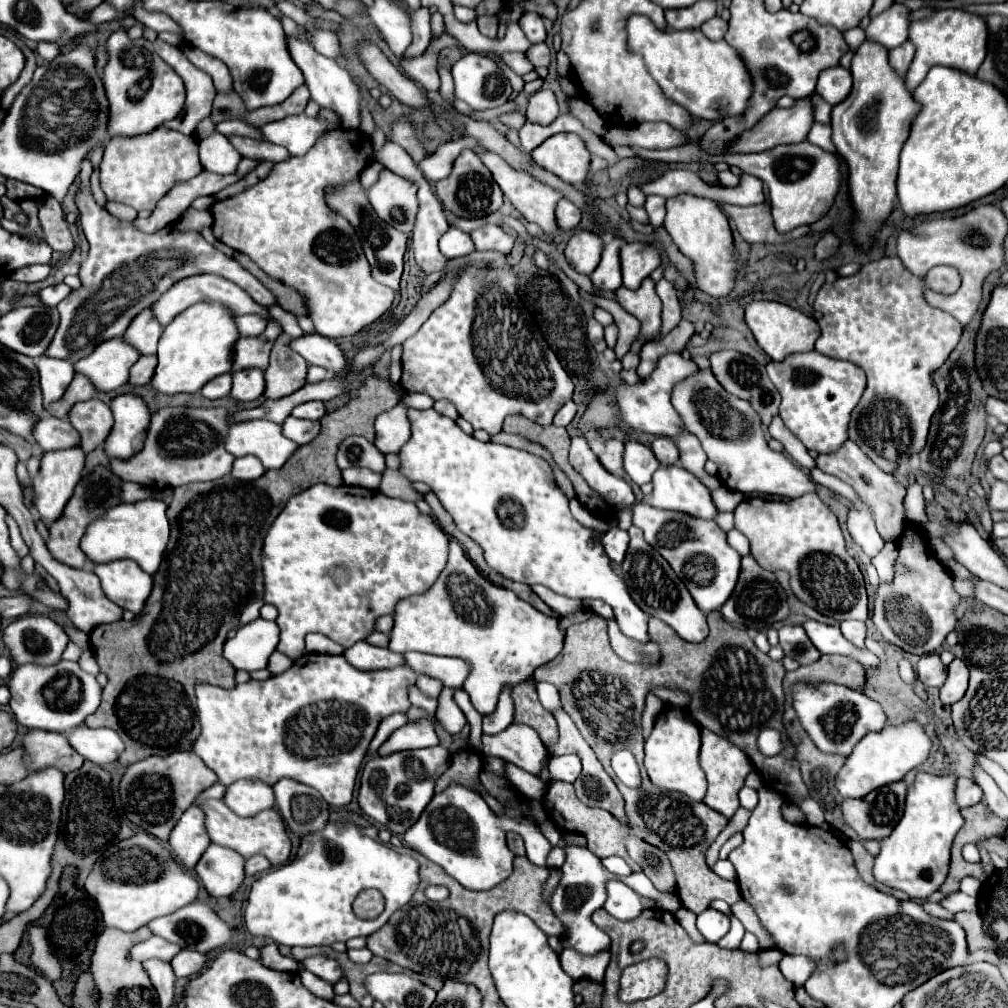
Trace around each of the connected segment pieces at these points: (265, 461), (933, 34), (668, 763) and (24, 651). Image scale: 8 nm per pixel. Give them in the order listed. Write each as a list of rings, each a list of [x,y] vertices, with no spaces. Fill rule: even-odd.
[[[246,421],[230,425],[224,447],[234,457],[246,457],[246,455],[258,457],[264,469],[268,471],[268,469],[280,469],[298,445],[294,445],[294,441],[282,435],[278,423]]]
[[[938,9],[926,21],[914,21],[908,29],[908,41],[916,47],[914,61],[906,73],[906,89],[914,91],[934,65],[952,67],[970,75],[976,75],[986,57],[986,23],[982,17],[966,13],[962,9]]]
[[[666,707],[658,715],[650,737],[646,739],[644,767],[650,781],[660,791],[678,791],[694,801],[702,801],[706,793],[706,775],[700,767],[698,753],[700,753],[700,729],[684,719],[682,709]]]
[[[26,615],[4,629],[2,641],[14,665],[56,665],[70,641],[64,629],[44,615]]]

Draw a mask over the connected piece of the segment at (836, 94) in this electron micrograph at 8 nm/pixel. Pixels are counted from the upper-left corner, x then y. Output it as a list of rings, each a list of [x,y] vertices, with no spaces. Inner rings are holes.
[[[836,65],[820,71],[816,93],[830,105],[838,105],[838,101],[846,99],[846,93],[850,93],[850,89],[852,89],[852,77],[848,69]]]

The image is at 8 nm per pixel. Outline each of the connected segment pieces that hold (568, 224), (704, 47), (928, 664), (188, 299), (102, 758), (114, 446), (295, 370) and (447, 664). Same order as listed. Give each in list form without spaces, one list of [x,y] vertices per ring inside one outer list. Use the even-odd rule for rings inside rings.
[[[564,199],[558,201],[558,205],[556,205],[556,221],[558,221],[562,231],[574,229],[578,225],[580,217],[582,217],[582,213],[580,213],[580,209],[576,205],[572,205],[570,201],[564,201]]]
[[[644,15],[628,17],[626,35],[628,49],[644,59],[648,73],[660,85],[664,97],[688,109],[696,119],[722,119],[746,109],[752,93],[750,75],[726,41],[710,41],[700,29],[658,29]]]
[[[938,653],[924,655],[916,665],[916,673],[926,687],[942,687],[946,681],[946,667],[942,665]]]
[[[206,273],[206,275],[194,275],[194,277],[186,277],[186,279],[178,281],[174,287],[170,287],[166,293],[162,293],[160,299],[152,303],[150,309],[152,309],[154,317],[156,317],[156,321],[164,327],[164,325],[168,325],[178,313],[182,313],[184,309],[188,309],[190,305],[200,303],[200,301],[220,303],[220,305],[224,305],[232,315],[246,315],[246,313],[252,313],[252,315],[262,317],[266,323],[272,323],[272,321],[274,321],[274,319],[270,317],[268,309],[262,307],[262,305],[258,305],[258,303],[254,303],[252,297],[250,297],[242,287],[238,287],[236,283],[232,283],[232,281],[224,279],[224,277],[212,275],[212,273]]]
[[[80,725],[68,733],[68,743],[76,753],[96,765],[114,763],[124,749],[124,743],[118,733],[106,727],[90,729],[86,725]]]
[[[118,395],[110,407],[114,413],[114,427],[106,437],[104,453],[112,459],[126,461],[142,449],[150,413],[144,401],[136,395]]]
[[[276,341],[270,351],[270,365],[264,371],[266,399],[280,399],[288,393],[294,393],[306,383],[306,367],[302,355],[292,351],[286,343]]]
[[[404,653],[404,661],[412,671],[434,677],[434,679],[442,681],[444,687],[458,687],[464,683],[464,679],[468,675],[468,665],[462,663],[462,659],[454,659],[454,657]]]

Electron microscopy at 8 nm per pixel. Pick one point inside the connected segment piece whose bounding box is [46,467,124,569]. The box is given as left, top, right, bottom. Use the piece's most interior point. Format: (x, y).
(100, 490)

